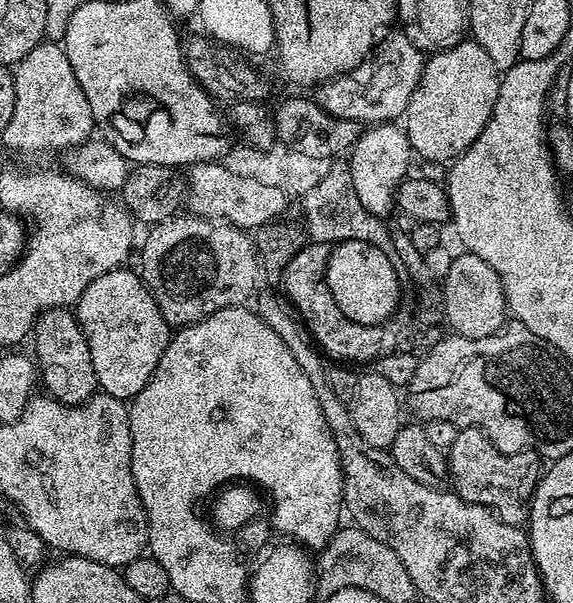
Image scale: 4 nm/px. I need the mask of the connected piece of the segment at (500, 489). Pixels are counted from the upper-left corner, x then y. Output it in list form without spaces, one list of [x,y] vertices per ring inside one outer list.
[[[461,427],[455,435],[455,443],[451,443],[447,451],[447,460],[449,463],[448,480],[451,482],[452,492],[462,497],[467,504],[481,505],[485,509],[490,509],[500,521],[508,525],[521,527],[528,522],[533,492],[536,491],[537,483],[543,476],[543,461],[538,454],[532,451],[504,453],[491,443],[489,436],[481,429]]]

